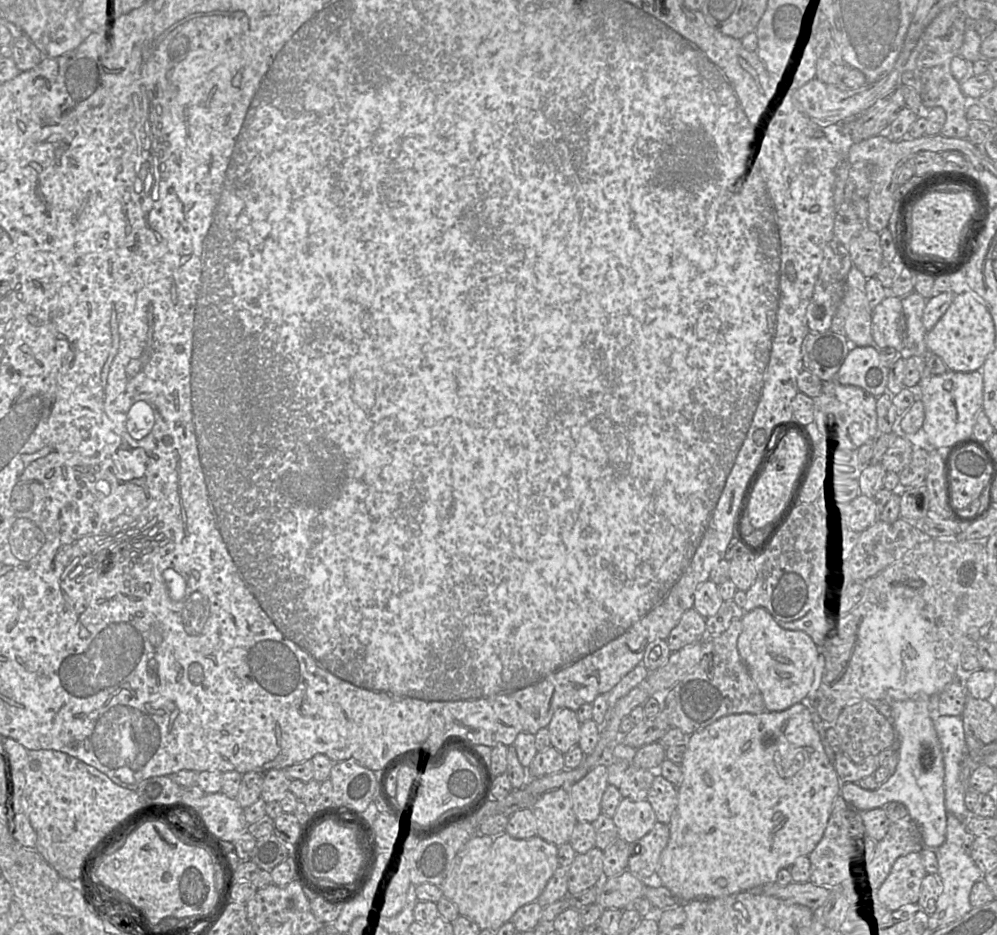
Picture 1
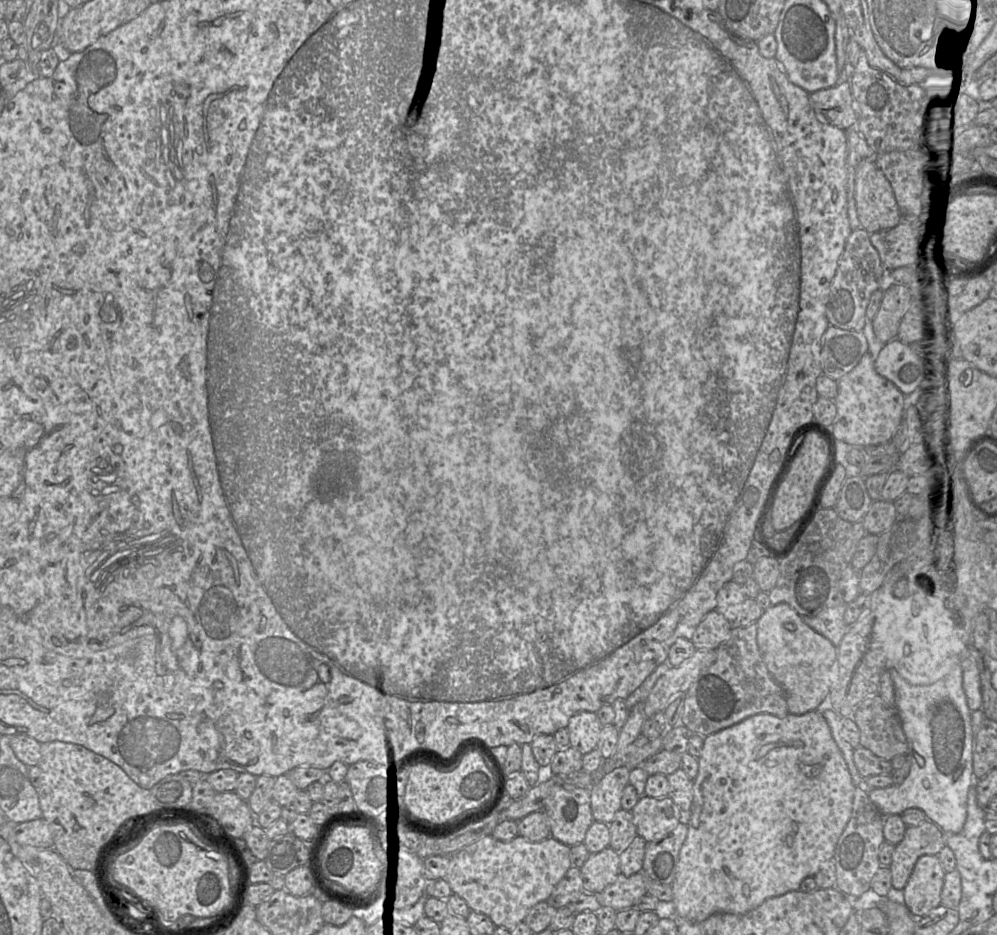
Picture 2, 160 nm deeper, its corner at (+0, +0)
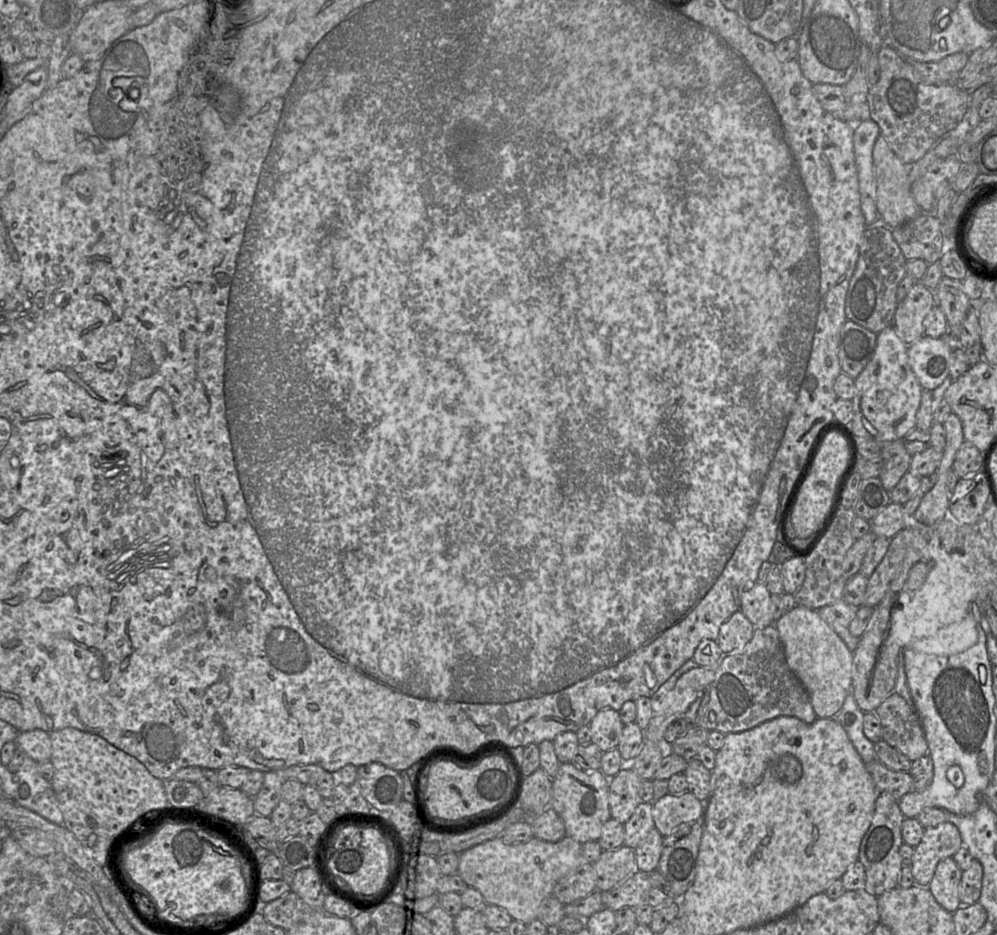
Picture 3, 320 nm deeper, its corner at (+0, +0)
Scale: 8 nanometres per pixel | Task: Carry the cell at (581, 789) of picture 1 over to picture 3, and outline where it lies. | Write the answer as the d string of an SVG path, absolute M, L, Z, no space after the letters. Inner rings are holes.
M629 764L609 780L611 818L625 824L640 804L639 787L642 780Z

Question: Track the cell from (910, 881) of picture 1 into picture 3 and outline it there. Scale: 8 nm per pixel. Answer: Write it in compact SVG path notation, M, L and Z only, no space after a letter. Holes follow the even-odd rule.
M952 857L945 858L938 863L934 876L927 886L936 901L951 913L962 906L959 900L962 873Z

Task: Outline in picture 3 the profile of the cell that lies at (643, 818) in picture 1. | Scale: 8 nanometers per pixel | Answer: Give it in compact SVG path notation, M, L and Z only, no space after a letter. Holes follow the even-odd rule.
M686 792L676 796L666 794L652 806L654 828L667 837L681 824L701 822L705 804Z

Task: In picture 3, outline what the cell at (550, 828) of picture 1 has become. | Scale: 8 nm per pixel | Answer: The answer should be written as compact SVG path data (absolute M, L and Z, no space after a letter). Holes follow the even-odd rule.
M561 763L553 778L551 808L562 819L566 835L580 844L598 841L604 823L611 818L609 780L600 770L585 771L573 763Z

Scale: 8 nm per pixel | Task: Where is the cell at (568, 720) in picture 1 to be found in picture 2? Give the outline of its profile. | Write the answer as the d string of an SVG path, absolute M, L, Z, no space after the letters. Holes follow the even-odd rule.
M595 712L575 714L567 726L571 747L583 755L596 749L602 727Z

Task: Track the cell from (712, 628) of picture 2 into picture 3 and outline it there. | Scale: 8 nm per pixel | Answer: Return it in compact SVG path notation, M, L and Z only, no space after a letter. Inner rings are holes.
M738 611L721 625L716 642L723 654L740 653L755 630L746 616Z

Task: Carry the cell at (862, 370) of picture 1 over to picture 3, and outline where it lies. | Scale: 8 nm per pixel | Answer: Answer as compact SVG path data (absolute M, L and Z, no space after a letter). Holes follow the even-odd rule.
M944 335L938 338L922 336L908 344L908 362L917 380L924 390L932 390L948 377L951 368L951 350L944 340Z

